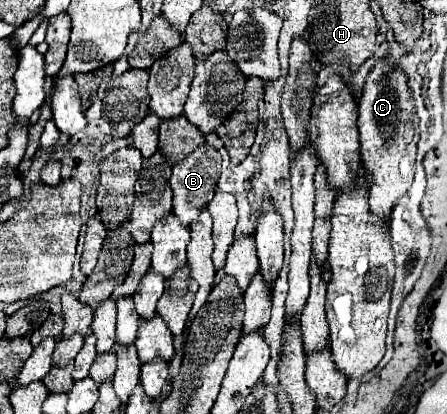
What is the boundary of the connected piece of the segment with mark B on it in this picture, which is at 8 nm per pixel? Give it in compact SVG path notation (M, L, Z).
M209 143L199 145L189 157L173 165L173 175L171 175L173 213L179 217L179 221L183 221L183 225L191 225L199 217L201 209L205 209L207 203L213 199L219 175L221 175L221 155Z

